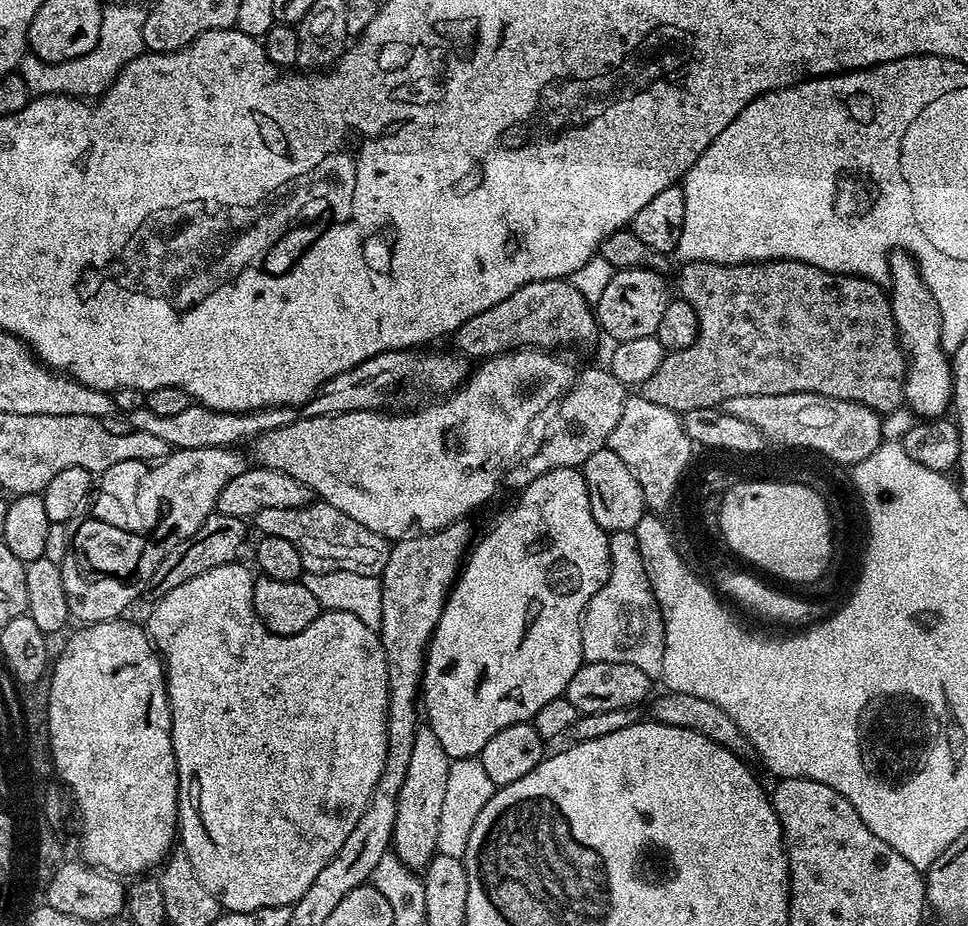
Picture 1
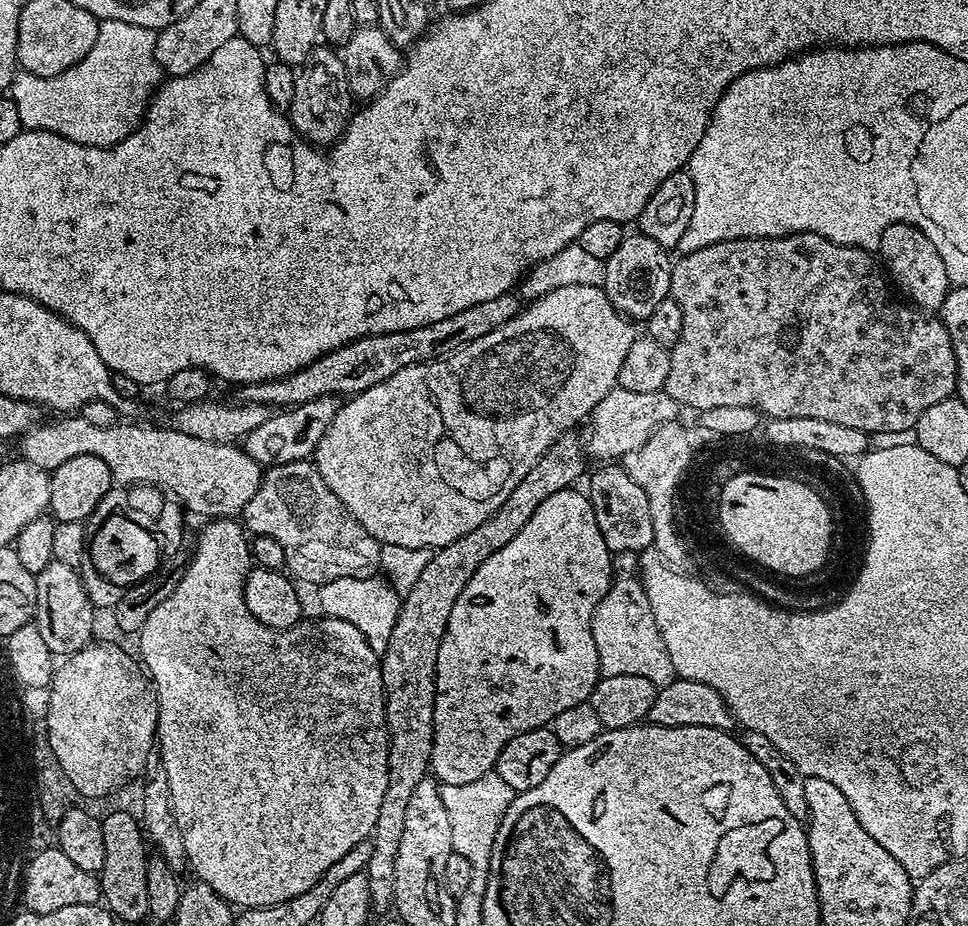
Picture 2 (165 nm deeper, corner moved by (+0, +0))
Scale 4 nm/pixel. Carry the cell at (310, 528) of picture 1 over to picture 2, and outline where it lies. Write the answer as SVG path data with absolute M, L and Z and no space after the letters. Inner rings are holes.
M311 459L267 469L260 477L258 494L246 502L242 523L252 536L274 538L282 545L284 568L297 581L319 586L343 576L375 576L380 567L380 541L338 502Z

